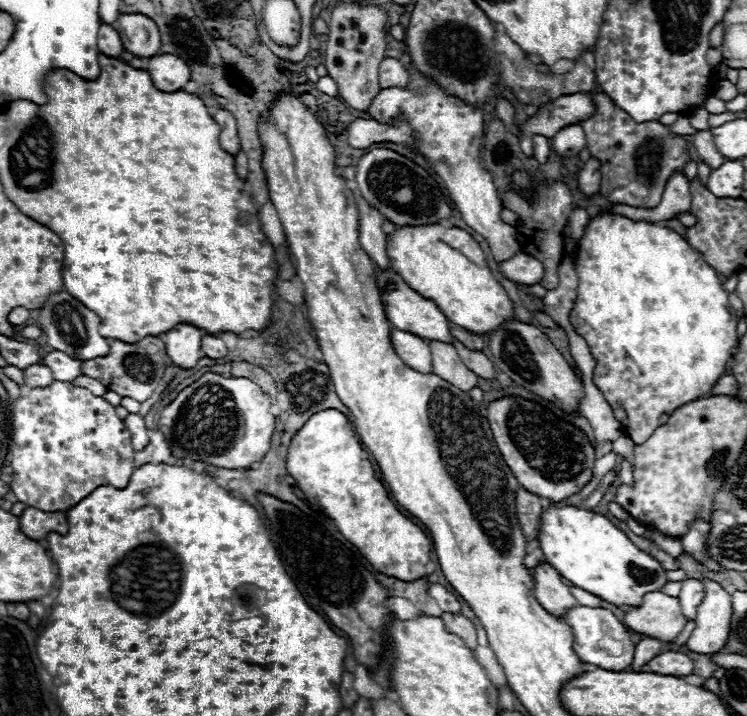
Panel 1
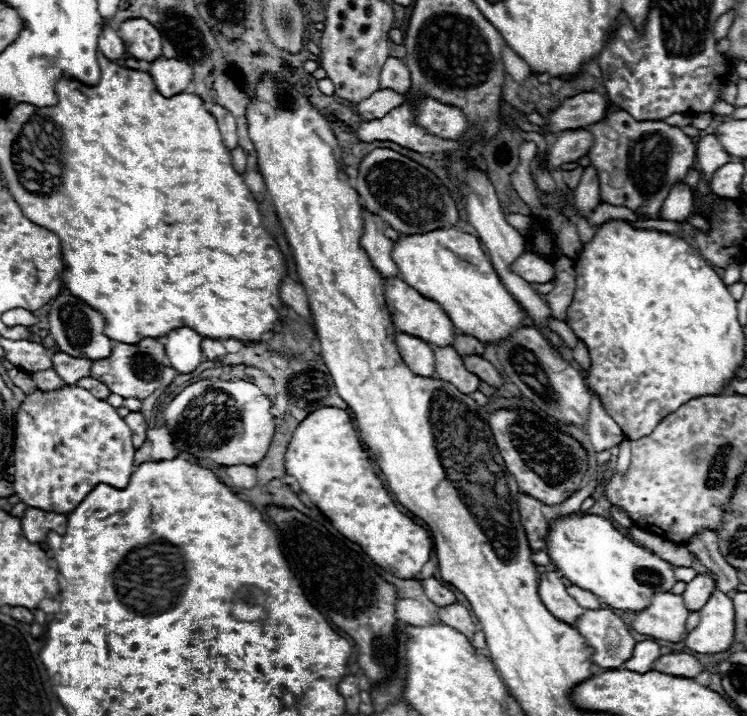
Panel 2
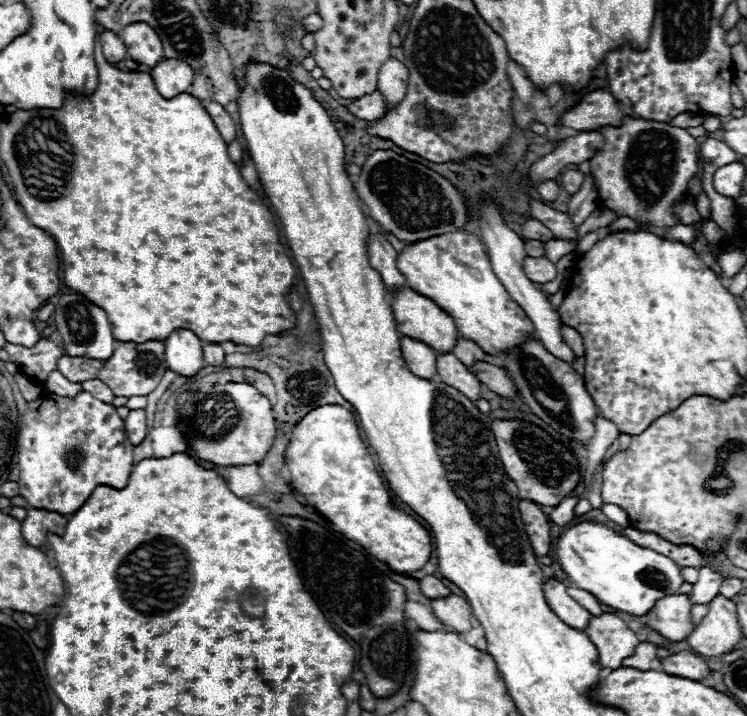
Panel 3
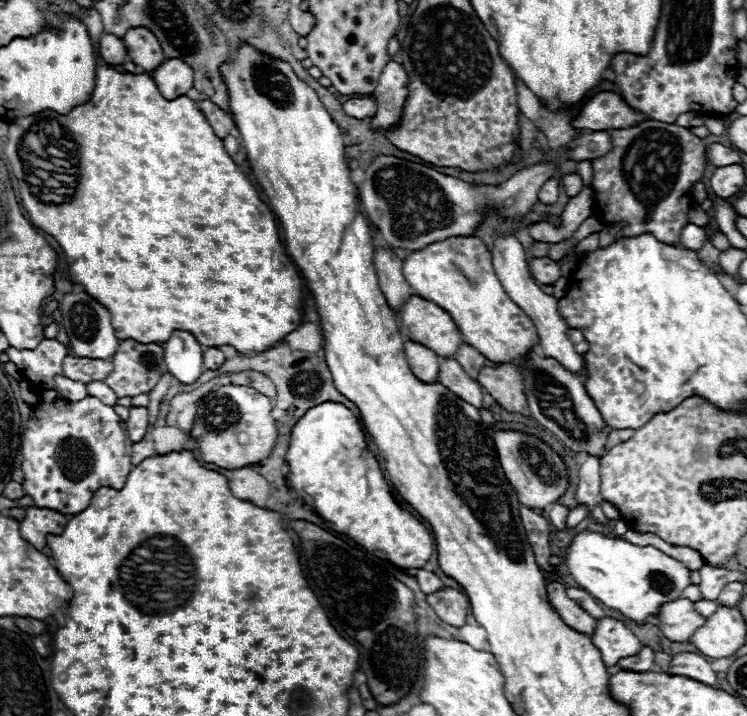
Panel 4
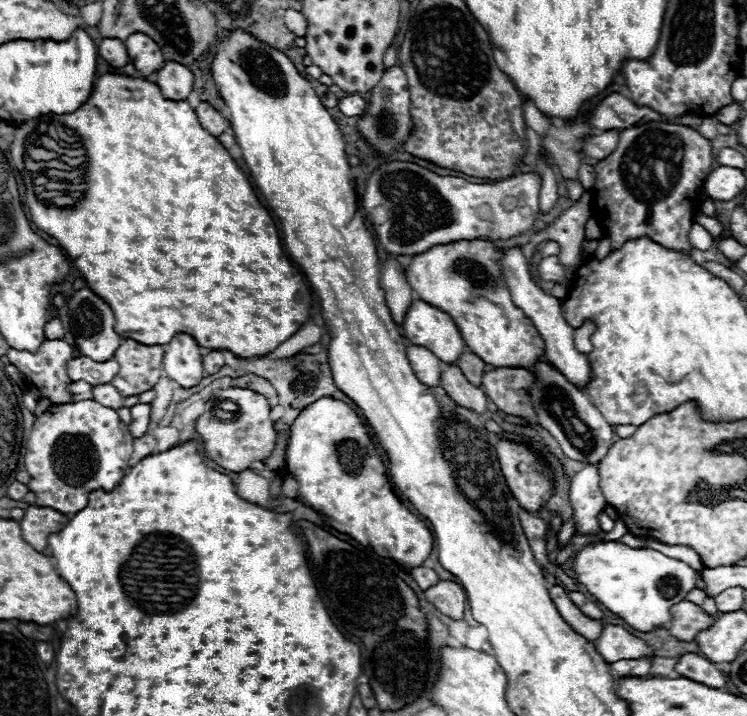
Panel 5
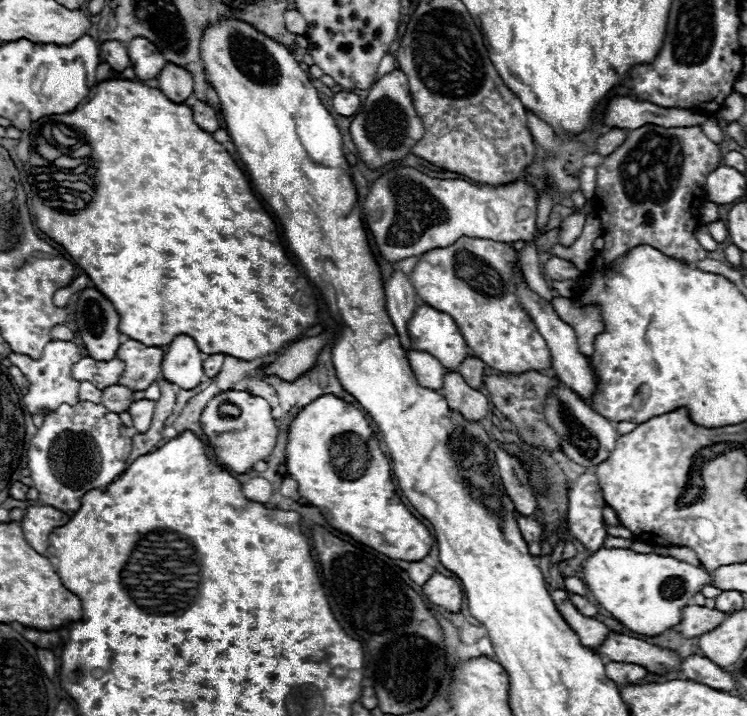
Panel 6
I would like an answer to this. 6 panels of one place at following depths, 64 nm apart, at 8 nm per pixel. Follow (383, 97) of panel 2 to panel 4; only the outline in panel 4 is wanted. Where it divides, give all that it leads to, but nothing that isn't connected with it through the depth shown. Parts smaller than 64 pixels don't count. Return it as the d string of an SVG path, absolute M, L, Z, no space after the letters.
M354 96L342 104L342 110L352 118L370 118L376 112L376 102L374 102L374 98Z

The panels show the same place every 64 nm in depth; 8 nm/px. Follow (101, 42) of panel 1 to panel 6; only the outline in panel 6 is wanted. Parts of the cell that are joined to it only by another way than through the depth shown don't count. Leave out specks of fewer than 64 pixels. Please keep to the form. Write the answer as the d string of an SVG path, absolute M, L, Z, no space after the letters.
M108 40L102 42L100 46L100 56L104 62L108 62L114 70L122 72L124 68L130 66L130 58L128 58L128 50L124 44L120 44L118 40Z

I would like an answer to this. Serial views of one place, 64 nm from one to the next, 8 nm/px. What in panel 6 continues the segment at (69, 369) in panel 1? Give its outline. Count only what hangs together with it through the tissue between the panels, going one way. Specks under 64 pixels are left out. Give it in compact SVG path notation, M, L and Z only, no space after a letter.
M86 356L84 360L80 360L72 366L72 376L76 376L76 380L92 382L92 384L96 384L96 388L116 386L120 382L122 374L124 374L124 362L120 358L94 360L94 358Z

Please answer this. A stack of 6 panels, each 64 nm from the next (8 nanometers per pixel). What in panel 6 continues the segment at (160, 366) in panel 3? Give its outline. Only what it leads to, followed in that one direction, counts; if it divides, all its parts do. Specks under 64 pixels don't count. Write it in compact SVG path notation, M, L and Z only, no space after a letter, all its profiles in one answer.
M126 340L120 344L118 358L126 362L124 376L120 380L122 386L128 386L132 390L144 390L160 376L160 366L164 360L164 350L158 346L144 346L136 340Z

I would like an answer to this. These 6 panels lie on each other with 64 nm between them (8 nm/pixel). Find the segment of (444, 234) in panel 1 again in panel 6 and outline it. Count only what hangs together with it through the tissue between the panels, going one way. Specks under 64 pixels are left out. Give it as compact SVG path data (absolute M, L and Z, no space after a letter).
M462 236L446 248L422 254L410 274L410 282L428 306L454 318L468 348L490 368L504 374L544 372L552 368L550 350L518 302L516 264L518 254L508 242Z

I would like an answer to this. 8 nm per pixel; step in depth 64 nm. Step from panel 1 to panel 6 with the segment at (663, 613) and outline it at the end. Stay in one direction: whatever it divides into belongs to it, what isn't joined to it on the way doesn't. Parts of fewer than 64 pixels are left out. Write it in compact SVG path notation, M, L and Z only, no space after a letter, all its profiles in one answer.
M688 606L688 608L684 608L684 620L680 622L678 630L686 638L700 636L704 632L718 628L728 616L730 616L728 612L710 610L710 608L704 608L704 606Z

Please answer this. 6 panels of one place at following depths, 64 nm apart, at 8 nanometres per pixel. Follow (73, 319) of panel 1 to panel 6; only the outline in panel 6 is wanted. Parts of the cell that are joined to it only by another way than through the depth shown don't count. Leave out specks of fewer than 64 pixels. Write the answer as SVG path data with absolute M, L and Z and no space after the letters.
M86 288L80 292L80 300L76 306L74 314L74 326L76 326L76 336L82 340L82 346L88 350L88 356L96 360L112 360L122 344L122 332L118 330L120 326L120 316L112 302L98 292L96 288Z

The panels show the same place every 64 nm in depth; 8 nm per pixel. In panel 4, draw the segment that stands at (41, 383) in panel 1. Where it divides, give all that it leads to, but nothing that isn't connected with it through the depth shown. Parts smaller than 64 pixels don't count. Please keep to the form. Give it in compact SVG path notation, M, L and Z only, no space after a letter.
M58 376L56 382L58 382L58 390L60 390L60 392L64 394L64 398L68 398L68 400L82 400L84 396L88 396L84 382L68 380L68 378L64 378L64 376Z

